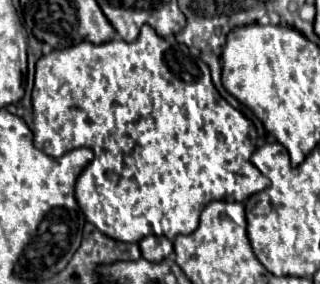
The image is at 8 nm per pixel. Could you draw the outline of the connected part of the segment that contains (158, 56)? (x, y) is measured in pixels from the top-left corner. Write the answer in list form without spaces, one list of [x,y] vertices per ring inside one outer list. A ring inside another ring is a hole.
[[[143,26],[145,34],[143,38],[137,38],[133,42],[125,42],[125,40],[109,40],[103,44],[91,44],[91,42],[79,42],[71,48],[65,50],[53,50],[47,56],[41,56],[37,60],[35,66],[35,86],[32,91],[32,110],[33,124],[32,132],[35,134],[35,146],[39,150],[43,150],[49,156],[63,156],[65,152],[73,150],[73,148],[91,148],[95,152],[95,160],[81,172],[79,182],[75,184],[75,198],[77,204],[81,206],[85,218],[97,226],[105,236],[113,238],[113,240],[121,240],[121,242],[139,242],[143,236],[155,234],[156,236],[167,236],[169,240],[175,240],[177,234],[191,234],[197,230],[199,226],[199,214],[201,210],[211,202],[211,200],[225,200],[225,202],[243,202],[247,200],[251,194],[263,192],[271,182],[251,164],[251,154],[255,152],[255,140],[257,140],[257,132],[255,126],[239,112],[235,110],[227,100],[223,100],[219,96],[219,92],[215,90],[211,76],[209,76],[209,68],[207,64],[197,58],[191,56],[189,48],[179,46],[179,44],[169,44],[165,40],[165,54],[163,54],[163,38],[157,38],[157,34],[151,30],[149,38],[147,38],[147,28]],[[143,40],[159,40],[161,48],[157,48],[157,42],[153,42],[155,48],[151,48],[147,42]]]

